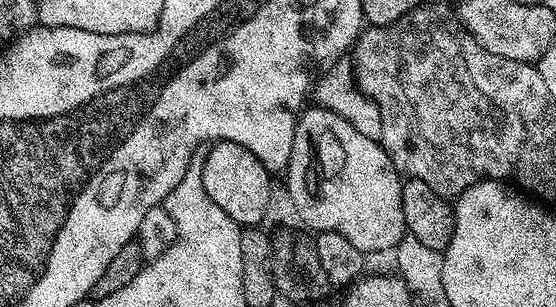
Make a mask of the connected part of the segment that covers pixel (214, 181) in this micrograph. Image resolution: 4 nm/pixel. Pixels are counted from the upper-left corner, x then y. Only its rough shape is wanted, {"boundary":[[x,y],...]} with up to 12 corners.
{"boundary":[[214,142],[202,192],[240,227],[262,224],[271,175],[237,142]]}

